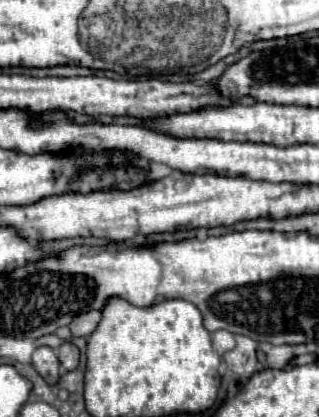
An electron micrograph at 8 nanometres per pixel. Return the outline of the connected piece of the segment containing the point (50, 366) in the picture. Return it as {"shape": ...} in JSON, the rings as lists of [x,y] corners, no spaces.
{"shape":[[[38,347],[32,355],[34,369],[50,383],[54,385],[60,377],[60,363],[56,357],[56,351],[52,347]]]}

